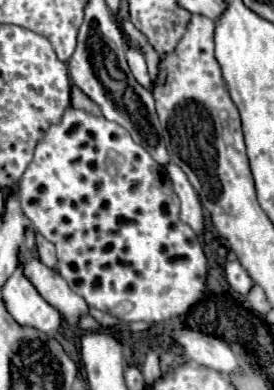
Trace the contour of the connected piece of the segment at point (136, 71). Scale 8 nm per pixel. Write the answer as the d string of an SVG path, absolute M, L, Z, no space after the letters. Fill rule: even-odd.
M129 47L127 49L127 63L131 67L133 77L139 81L139 85L143 85L145 89L149 89L151 87L151 79L147 75L147 63L145 63L143 53L137 47Z

